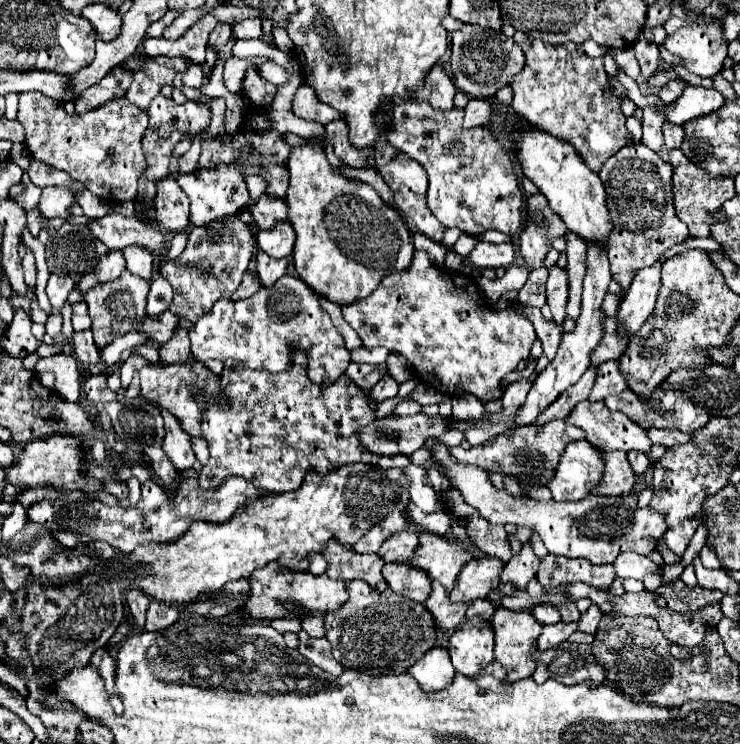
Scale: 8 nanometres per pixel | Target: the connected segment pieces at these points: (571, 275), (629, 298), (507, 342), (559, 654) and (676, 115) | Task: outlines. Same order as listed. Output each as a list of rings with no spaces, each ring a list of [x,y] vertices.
[[[566,232],[566,272],[568,272],[568,282],[570,282],[570,298],[568,298],[568,318],[578,320],[580,316],[580,306],[582,306],[582,280],[586,274],[586,242],[574,234]]]
[[[660,262],[638,270],[624,300],[620,302],[618,320],[628,336],[632,336],[632,332],[636,332],[636,328],[640,328],[640,324],[644,324],[644,320],[654,310],[656,296],[662,286],[660,270],[662,270]]]
[[[414,250],[412,262],[406,270],[388,274],[382,284],[364,300],[342,306],[344,320],[358,332],[364,348],[384,346],[390,352],[402,354],[414,368],[416,376],[430,388],[452,396],[460,390],[474,394],[482,404],[502,398],[502,378],[508,372],[514,372],[518,362],[528,358],[536,332],[530,320],[512,312],[510,308],[502,312],[490,310],[476,284],[458,272],[444,272],[430,262],[424,250]]]
[[[562,642],[556,648],[546,652],[536,650],[532,660],[536,662],[534,680],[542,682],[544,678],[554,678],[562,684],[576,684],[590,680],[592,684],[602,684],[606,680],[604,666],[596,662],[590,644]]]
[[[686,86],[682,96],[674,100],[674,104],[666,106],[666,120],[670,124],[682,126],[692,118],[716,112],[722,106],[724,106],[724,96],[718,90],[702,86]]]

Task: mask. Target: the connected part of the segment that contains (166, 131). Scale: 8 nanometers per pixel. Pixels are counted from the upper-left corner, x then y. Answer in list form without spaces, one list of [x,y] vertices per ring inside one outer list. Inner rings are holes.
[[[160,94],[160,96],[156,96],[156,100],[152,100],[152,104],[148,108],[148,118],[150,118],[150,124],[142,136],[142,148],[144,148],[148,166],[144,170],[144,176],[140,176],[140,180],[138,180],[138,194],[136,194],[136,202],[140,202],[140,204],[150,204],[156,196],[158,180],[162,180],[170,174],[170,160],[172,160],[170,154],[172,154],[174,146],[186,136],[196,138],[196,136],[204,134],[210,124],[212,114],[210,114],[210,106],[204,102],[188,100],[186,104],[176,104],[174,100],[164,98]]]

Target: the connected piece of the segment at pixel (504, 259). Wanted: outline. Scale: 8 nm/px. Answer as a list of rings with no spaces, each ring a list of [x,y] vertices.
[[[478,242],[474,250],[466,256],[476,268],[508,268],[514,262],[514,246],[512,244],[488,244]]]

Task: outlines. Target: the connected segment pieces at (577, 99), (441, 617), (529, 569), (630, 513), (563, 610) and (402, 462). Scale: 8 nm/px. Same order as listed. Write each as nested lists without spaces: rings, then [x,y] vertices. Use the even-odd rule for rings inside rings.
[[[516,32],[514,42],[526,56],[524,70],[516,74],[510,84],[514,90],[512,108],[520,116],[538,128],[568,140],[594,172],[600,172],[612,152],[634,142],[626,130],[626,116],[620,110],[620,100],[608,86],[602,58],[588,58],[580,44],[544,44],[524,32]]]
[[[432,580],[432,594],[426,600],[426,606],[432,612],[436,626],[442,630],[454,630],[456,626],[460,626],[466,614],[466,604],[452,604],[448,592],[436,580]]]
[[[526,540],[518,554],[512,556],[512,560],[504,566],[504,572],[500,576],[502,582],[512,582],[516,588],[526,588],[526,584],[536,576],[540,560],[532,552],[532,540]]]
[[[426,438],[424,448],[432,454],[434,462],[448,476],[452,488],[456,488],[464,502],[470,504],[486,518],[490,524],[506,526],[526,526],[532,528],[544,542],[550,554],[568,558],[586,558],[592,564],[612,564],[622,552],[636,552],[648,556],[658,540],[662,540],[668,530],[664,514],[656,512],[652,506],[638,506],[638,492],[626,496],[594,496],[588,494],[584,500],[574,502],[554,502],[553,500],[534,500],[528,494],[512,496],[504,488],[492,486],[488,472],[480,466],[456,460],[450,448],[438,438]]]
[[[574,602],[560,604],[558,610],[560,610],[560,616],[562,616],[564,622],[578,622],[578,614],[580,614],[580,612],[578,612],[578,608],[576,608]]]
[[[370,454],[368,462],[378,464],[382,468],[406,468],[412,460],[410,460],[410,456],[400,456],[400,454],[396,454],[396,456],[372,456]]]

